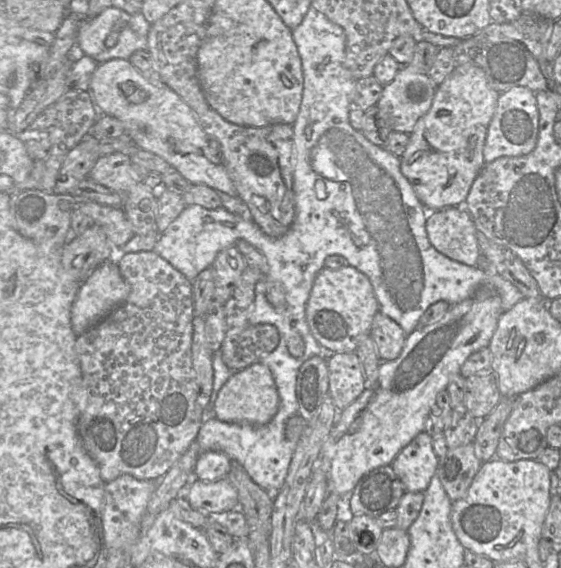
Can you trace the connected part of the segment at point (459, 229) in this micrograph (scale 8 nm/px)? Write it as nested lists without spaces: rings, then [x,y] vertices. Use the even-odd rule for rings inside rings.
[[[464,206],[429,211],[426,231],[432,246],[443,255],[469,266],[479,264],[477,230]]]

